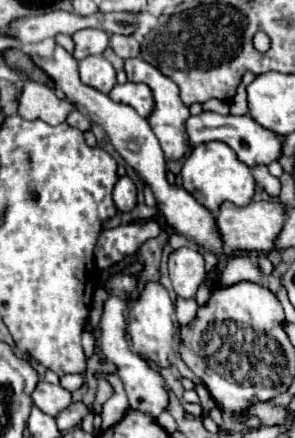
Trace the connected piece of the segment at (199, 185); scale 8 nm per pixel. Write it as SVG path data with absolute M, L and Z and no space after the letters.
M203 143L195 147L185 159L181 177L183 187L213 213L219 211L221 203L225 201L231 201L235 205L247 205L255 195L255 179L251 175L251 169L243 161L239 161L235 151L225 143Z

